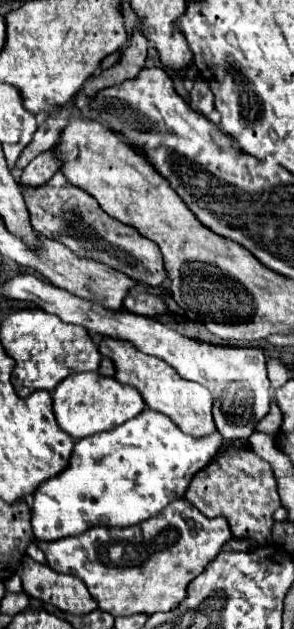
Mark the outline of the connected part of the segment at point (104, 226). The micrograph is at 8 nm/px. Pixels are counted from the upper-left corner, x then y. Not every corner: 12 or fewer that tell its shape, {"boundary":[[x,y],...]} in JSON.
{"boundary":[[57,171],[21,189],[39,235],[149,287],[163,257]]}

